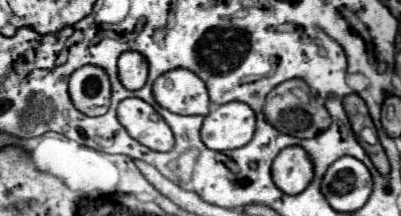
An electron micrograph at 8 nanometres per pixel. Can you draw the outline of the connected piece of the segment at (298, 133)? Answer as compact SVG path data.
M298 78L278 84L266 96L264 116L266 116L266 122L270 122L278 132L290 134L296 138L314 138L316 134L320 134L322 130L326 130L330 126L330 114L326 112L326 108L314 100L308 84Z

